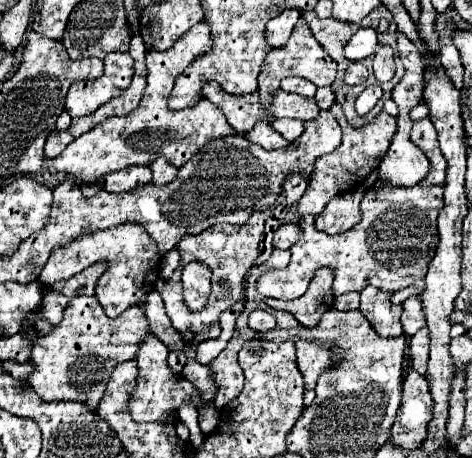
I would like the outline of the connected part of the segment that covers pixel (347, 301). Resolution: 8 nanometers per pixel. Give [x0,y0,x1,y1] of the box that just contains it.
[333,292,359,310]

